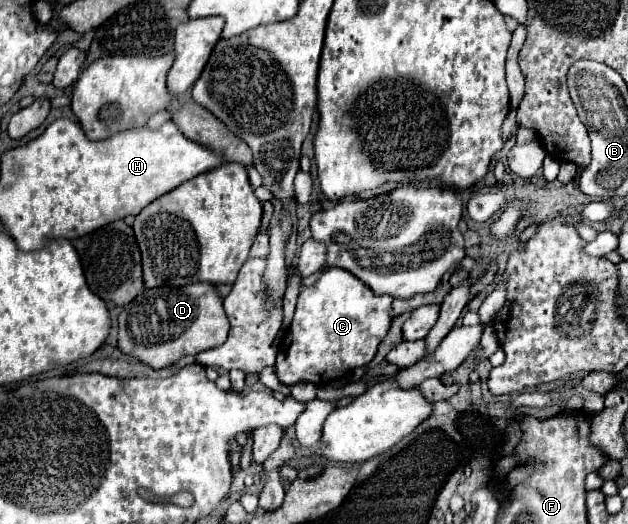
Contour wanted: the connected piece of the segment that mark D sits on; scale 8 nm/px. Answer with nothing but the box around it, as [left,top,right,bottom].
[118,283,230,369]

